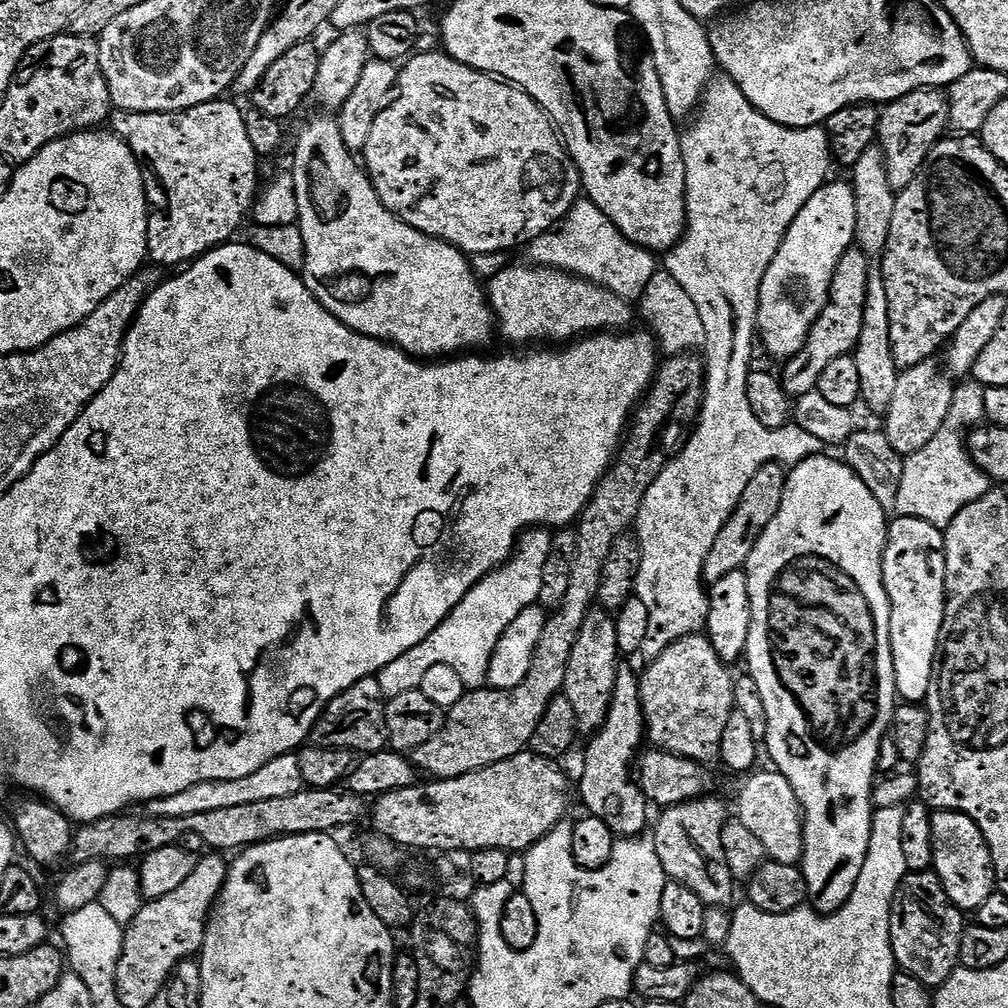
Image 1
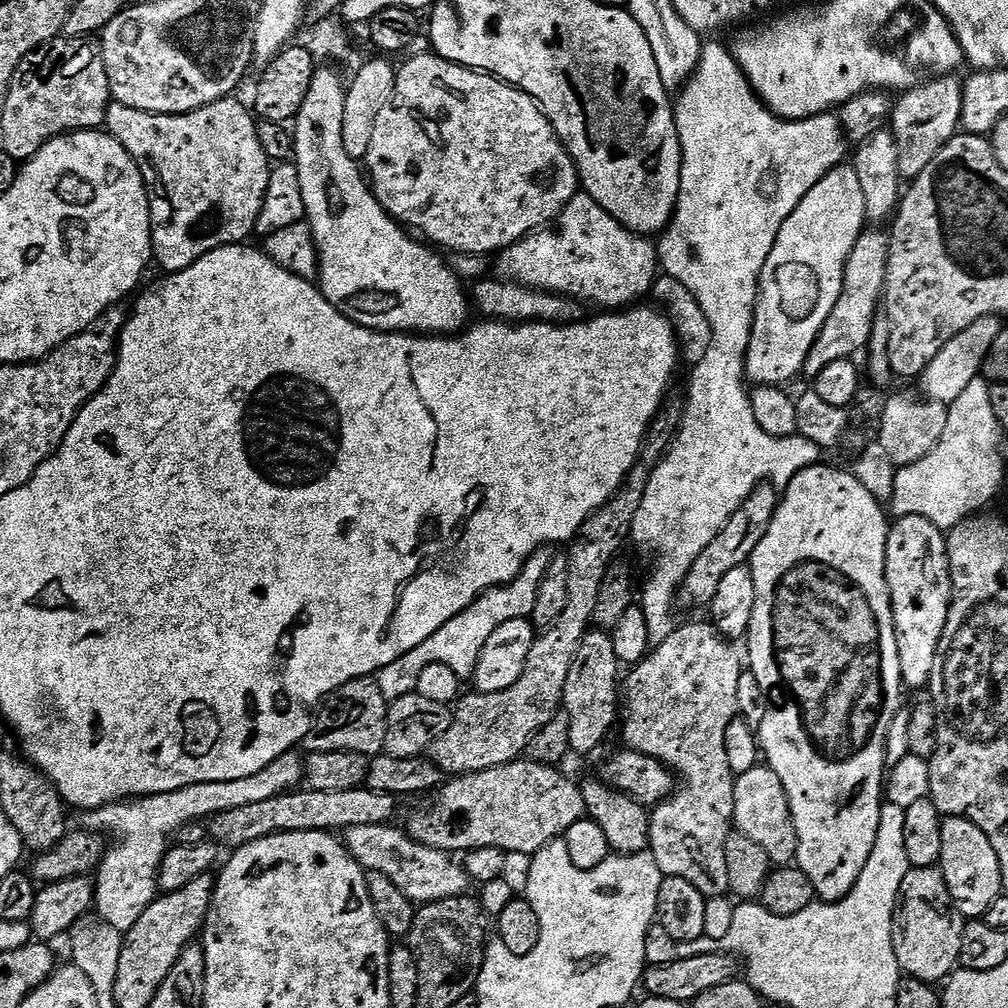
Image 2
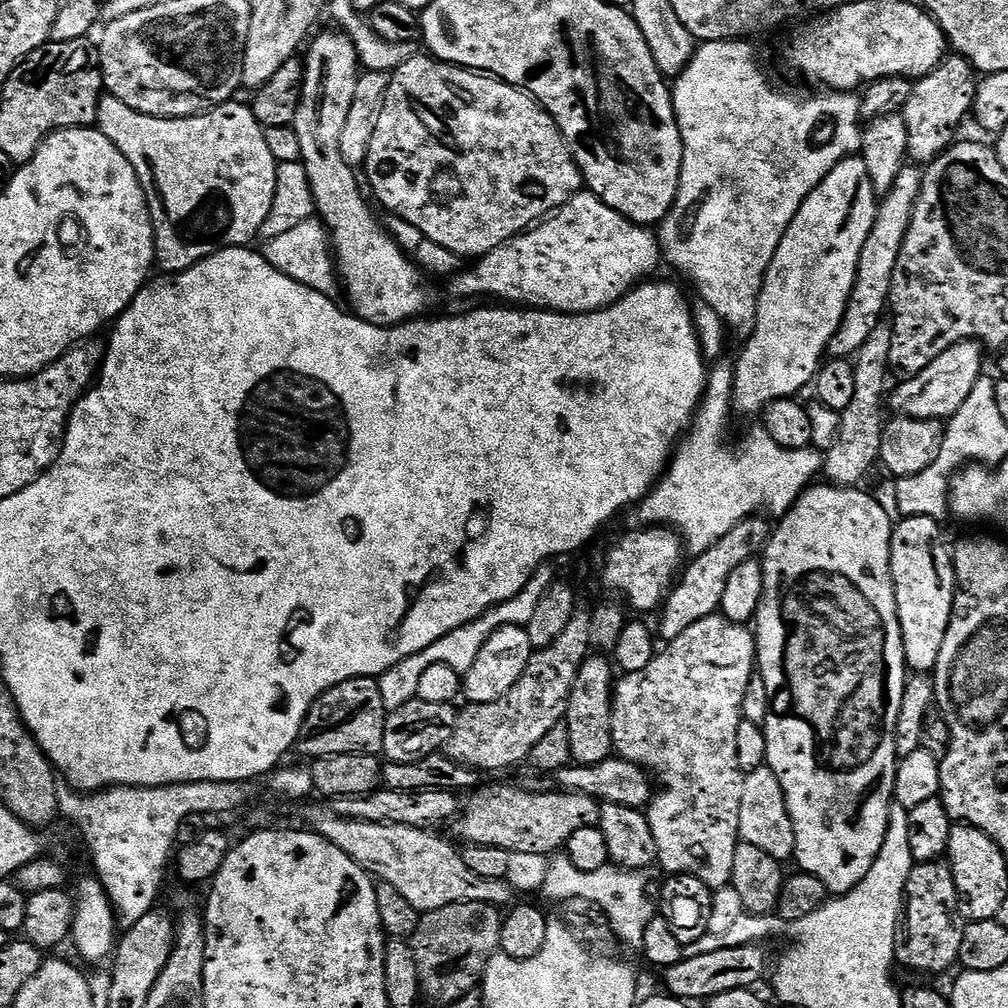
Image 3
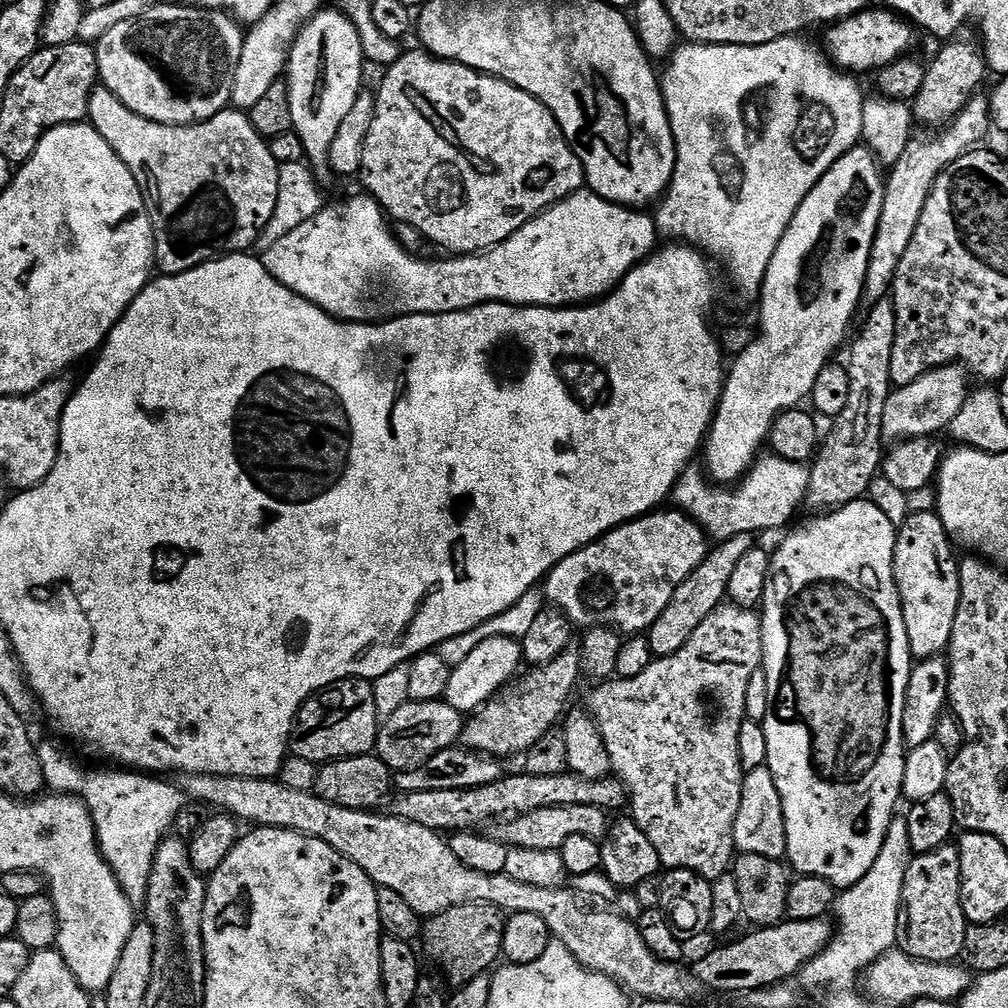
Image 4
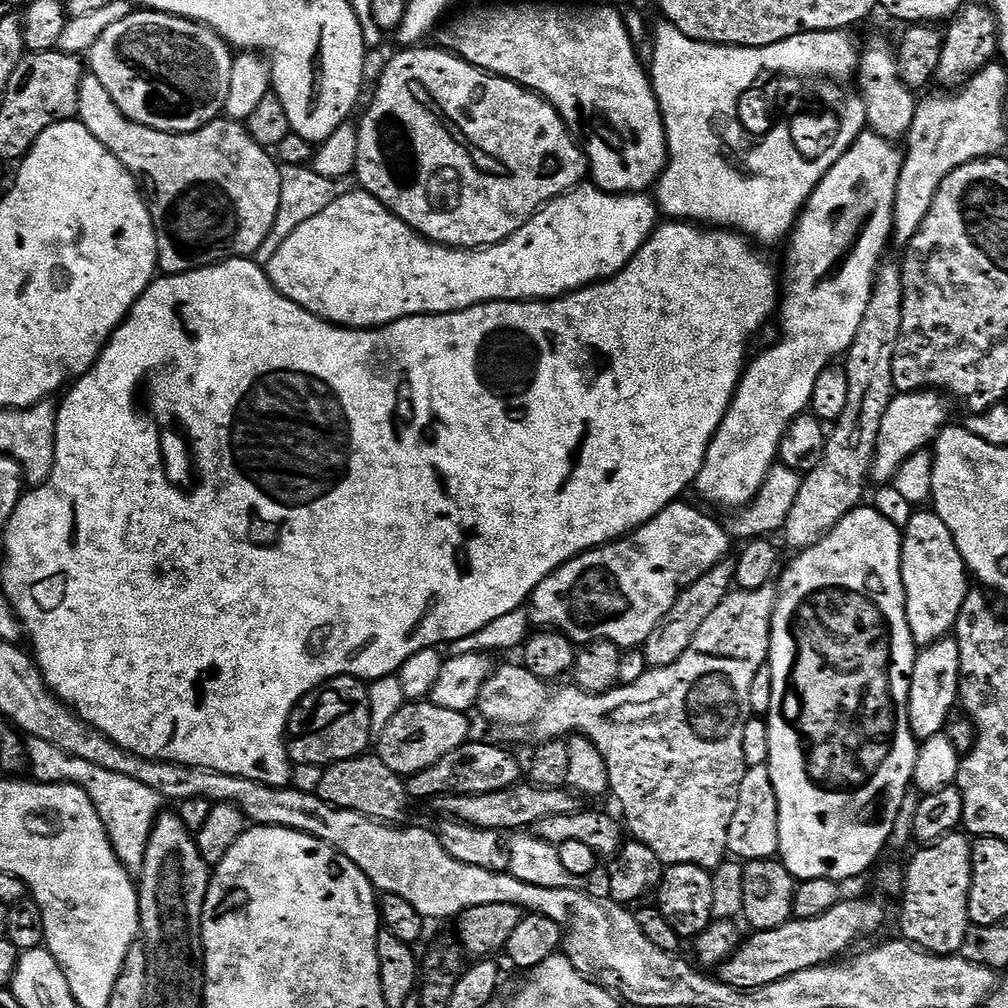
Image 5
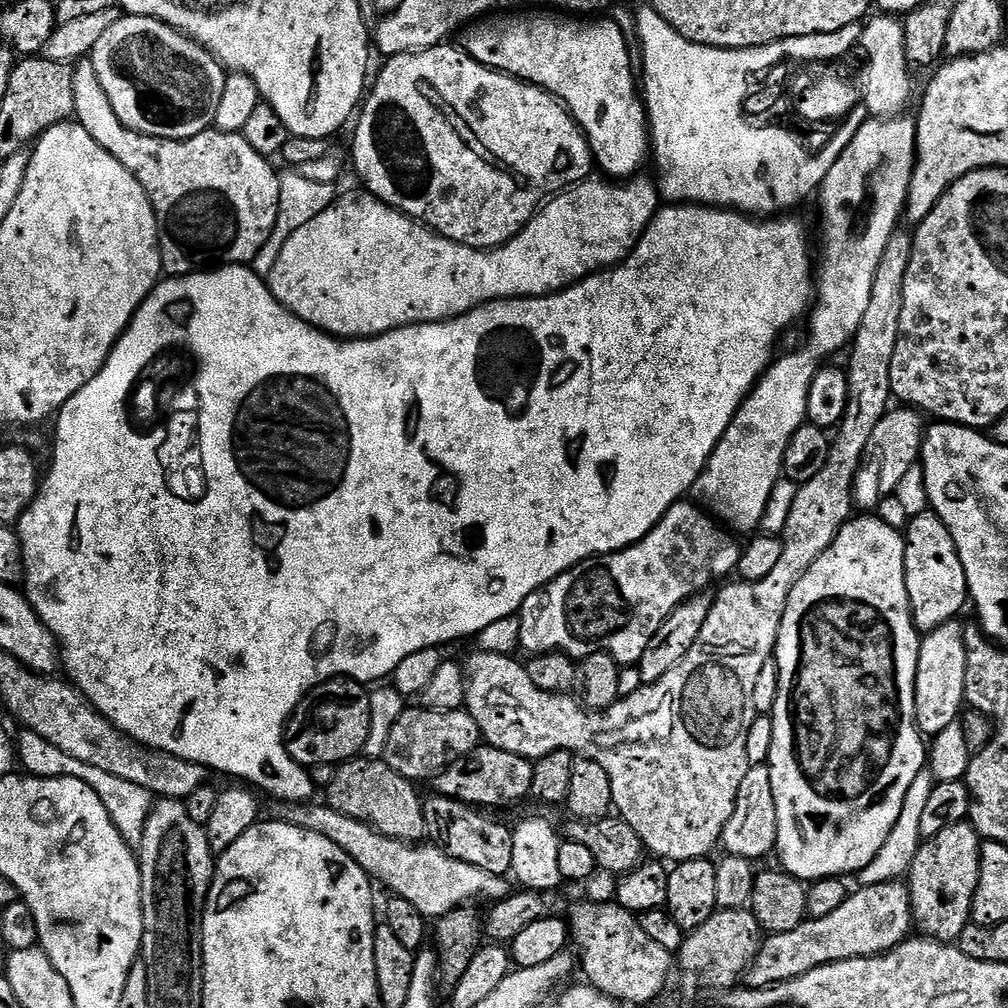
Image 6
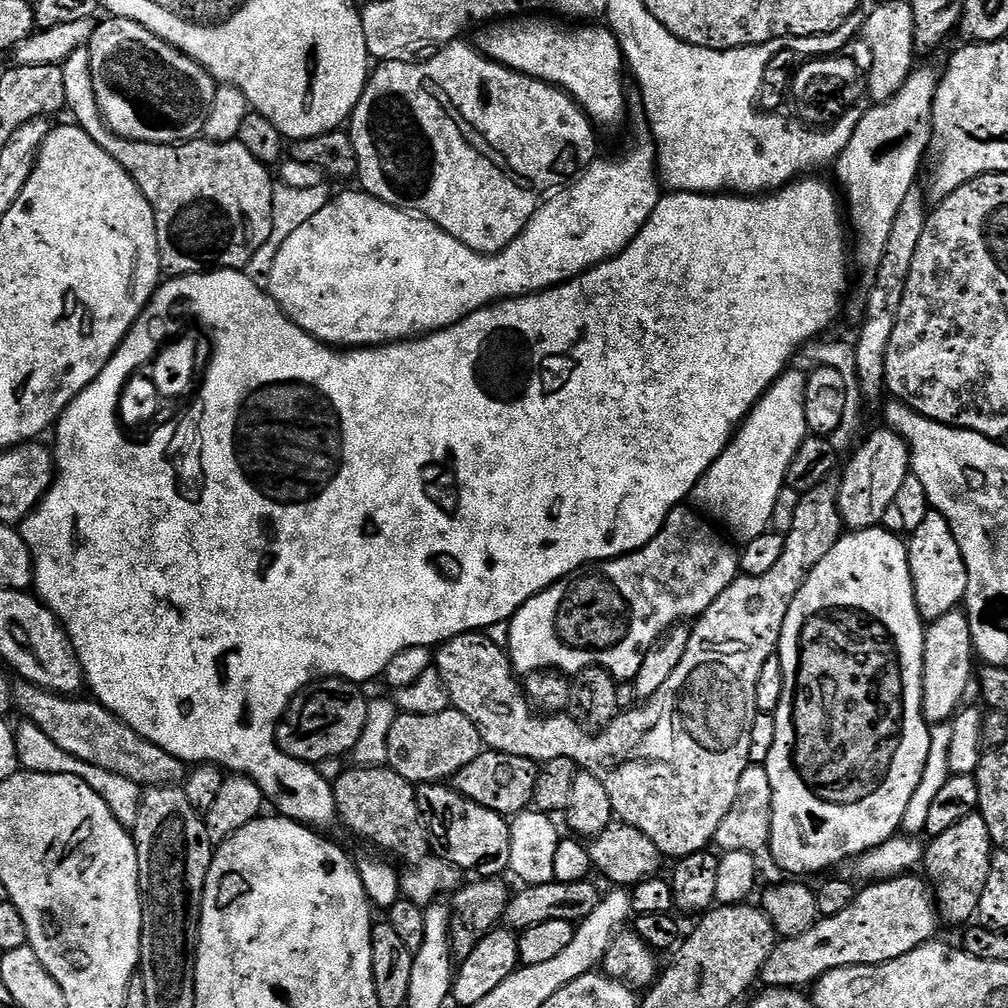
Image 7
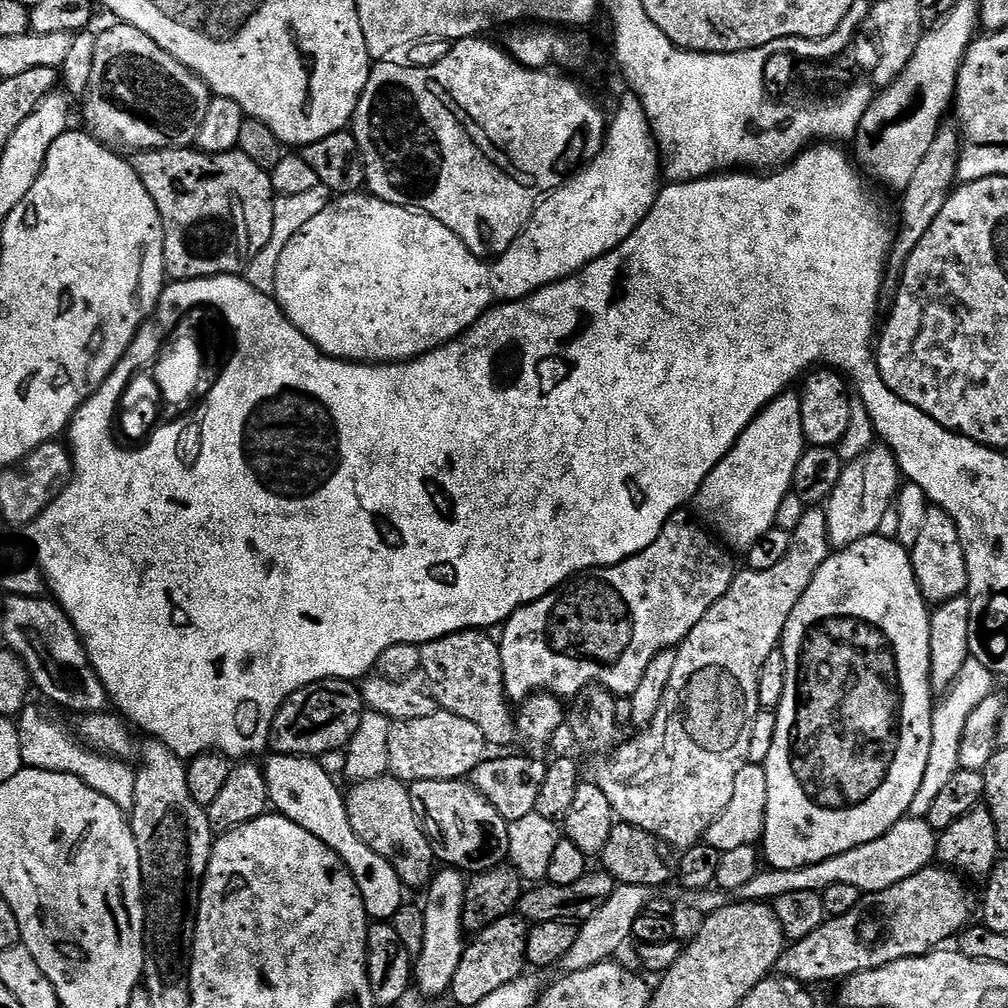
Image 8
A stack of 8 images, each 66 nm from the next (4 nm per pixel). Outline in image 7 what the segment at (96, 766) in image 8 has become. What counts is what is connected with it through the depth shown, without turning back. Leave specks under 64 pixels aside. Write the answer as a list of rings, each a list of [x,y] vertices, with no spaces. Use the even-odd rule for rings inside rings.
[[[26,718],[19,722],[21,724],[15,725],[14,728],[16,763],[23,771],[37,772],[38,774],[70,774],[82,778],[82,782],[86,782],[86,786],[90,786],[90,790],[94,790],[94,794],[98,794],[98,798],[102,798],[102,802],[106,802],[106,806],[110,806],[114,818],[118,818],[118,822],[123,828],[135,829],[142,795],[141,785],[130,782],[130,778],[110,774],[110,770],[90,766],[90,762],[82,762],[78,758],[66,754],[66,750],[54,746],[54,742],[50,742],[50,738],[46,738],[46,734],[42,734],[42,730],[38,730],[38,726],[34,726],[34,722],[30,722]]]

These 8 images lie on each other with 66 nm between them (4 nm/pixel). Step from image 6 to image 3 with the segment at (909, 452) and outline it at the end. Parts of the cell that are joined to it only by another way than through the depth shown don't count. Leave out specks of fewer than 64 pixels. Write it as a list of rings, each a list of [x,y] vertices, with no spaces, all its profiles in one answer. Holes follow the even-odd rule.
[[[964,340],[961,344],[950,346],[926,370],[922,370],[917,376],[909,376],[896,389],[890,392],[890,408],[892,404],[893,413],[909,416],[915,420],[939,420],[947,421],[948,417],[966,402],[970,390],[974,390],[974,382],[978,382],[982,375],[980,367],[984,364],[985,353],[981,345],[974,340]]]

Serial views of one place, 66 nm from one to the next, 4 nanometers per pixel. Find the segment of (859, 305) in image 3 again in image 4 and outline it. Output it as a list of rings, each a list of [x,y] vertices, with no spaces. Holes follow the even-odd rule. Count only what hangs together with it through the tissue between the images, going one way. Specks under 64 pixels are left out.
[[[977,94],[953,118],[951,124],[933,131],[936,132],[933,136],[913,135],[912,141],[902,153],[902,158],[898,158],[898,162],[887,173],[882,218],[878,218],[878,234],[874,238],[874,246],[870,246],[870,266],[866,270],[864,283],[865,305],[877,304],[889,295],[894,274],[898,270],[898,262],[902,262],[902,254],[906,254],[906,246],[910,246],[914,230],[918,230],[922,206],[926,206],[926,198],[930,198],[938,174],[942,174],[942,170],[946,170],[950,162],[962,158],[962,154],[973,151],[979,145],[976,143],[990,132],[988,102],[987,95]]]

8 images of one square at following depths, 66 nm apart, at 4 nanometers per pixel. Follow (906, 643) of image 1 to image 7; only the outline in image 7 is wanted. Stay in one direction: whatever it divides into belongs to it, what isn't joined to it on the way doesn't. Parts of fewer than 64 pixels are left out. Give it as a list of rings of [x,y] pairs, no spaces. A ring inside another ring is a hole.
[[[929,510],[926,518],[907,537],[908,565],[914,586],[914,598],[920,611],[920,618],[931,622],[942,618],[942,614],[957,611],[964,603],[964,595],[968,589],[968,571],[962,558],[962,550],[958,550],[958,542],[954,542],[954,534],[942,518],[942,514]]]

